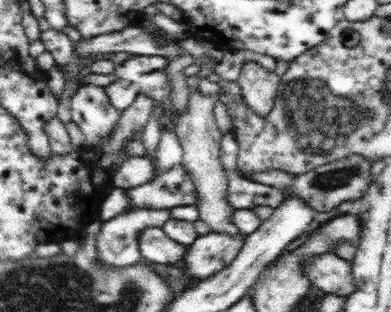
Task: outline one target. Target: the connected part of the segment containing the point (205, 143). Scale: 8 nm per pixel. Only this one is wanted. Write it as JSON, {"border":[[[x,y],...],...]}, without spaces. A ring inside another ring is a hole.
{"border":[[[199,90],[189,91],[188,108],[186,108],[186,113],[179,117],[175,131],[182,148],[184,148],[182,167],[188,171],[193,181],[193,187],[196,188],[196,196],[198,196],[196,207],[199,219],[205,221],[211,227],[212,232],[246,237],[231,222],[231,215],[235,209],[226,201],[229,179],[224,163],[220,159],[223,135],[218,129],[216,117],[214,117],[214,107],[217,103],[217,95],[204,95]]]}

